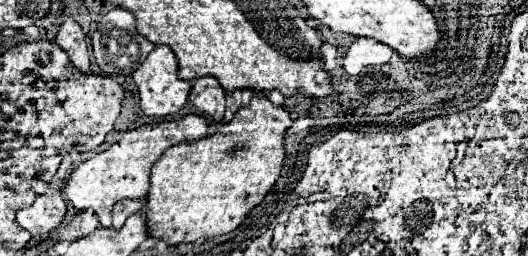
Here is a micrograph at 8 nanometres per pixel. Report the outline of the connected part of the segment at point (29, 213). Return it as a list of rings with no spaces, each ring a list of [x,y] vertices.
[[[56,174],[46,194],[36,196],[32,206],[16,212],[18,224],[24,230],[28,230],[32,236],[54,230],[66,214],[66,202],[62,198],[62,188],[64,188],[64,178],[62,174]]]

